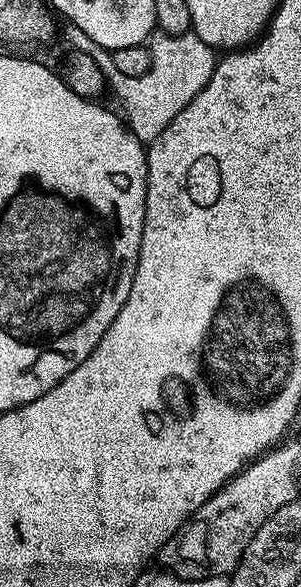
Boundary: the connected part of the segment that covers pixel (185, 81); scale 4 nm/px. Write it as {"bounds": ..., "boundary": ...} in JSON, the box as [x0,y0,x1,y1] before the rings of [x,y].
{"bounds":[61,23,216,143],"boundary":[[[67,23],[62,26],[61,37],[62,33],[68,50],[84,52],[97,63],[106,81],[106,88],[110,91],[112,89],[116,99],[123,104],[122,112],[131,134],[144,143],[155,141],[161,131],[165,131],[165,127],[169,127],[169,123],[173,123],[173,119],[177,119],[177,115],[181,115],[181,111],[185,111],[185,107],[189,107],[189,103],[197,99],[201,87],[209,83],[215,70],[216,50],[209,43],[205,43],[205,39],[196,37],[194,32],[181,35],[156,32],[149,41],[151,66],[140,77],[121,75],[111,58],[112,50],[93,43],[93,39],[89,39],[89,35],[81,31],[81,27]]]}

